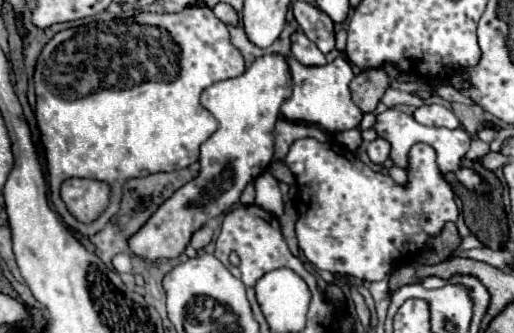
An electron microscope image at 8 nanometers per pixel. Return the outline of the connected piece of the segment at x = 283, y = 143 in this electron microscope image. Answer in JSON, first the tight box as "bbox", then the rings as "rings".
{"bbox":[274,118,332,160],"rings":[[[280,118],[276,122],[276,130],[274,130],[274,158],[284,160],[284,156],[288,154],[290,144],[294,140],[306,138],[306,136],[314,136],[320,142],[328,142],[332,138],[330,132],[326,132],[318,126],[302,124],[302,122],[288,122],[286,118]]]}

